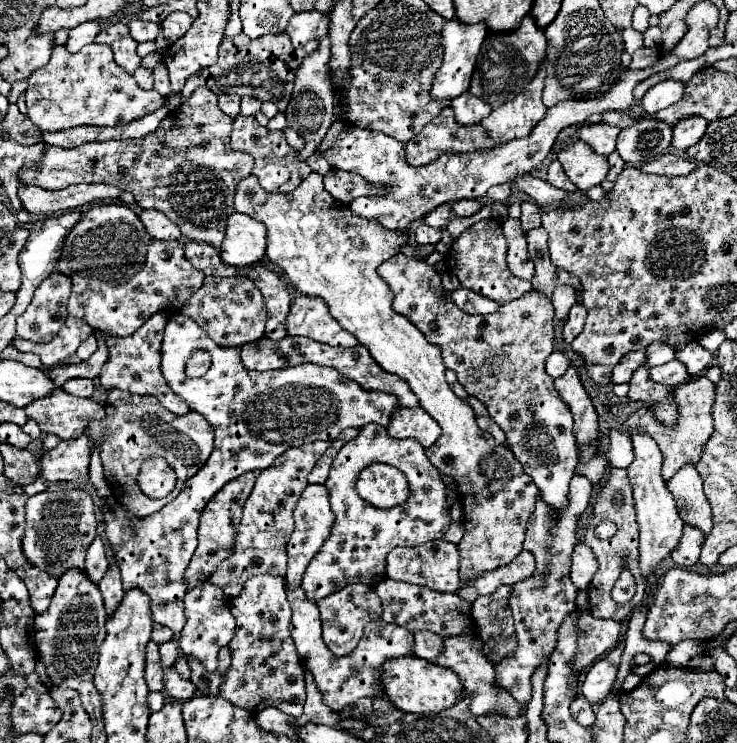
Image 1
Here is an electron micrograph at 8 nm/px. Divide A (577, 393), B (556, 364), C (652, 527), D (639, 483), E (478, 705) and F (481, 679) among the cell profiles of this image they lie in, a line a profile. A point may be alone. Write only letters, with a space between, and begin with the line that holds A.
A
B
C D
E F

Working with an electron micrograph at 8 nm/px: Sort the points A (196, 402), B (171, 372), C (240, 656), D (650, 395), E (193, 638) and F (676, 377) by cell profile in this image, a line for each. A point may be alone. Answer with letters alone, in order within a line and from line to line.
A B
C
D
E
F

